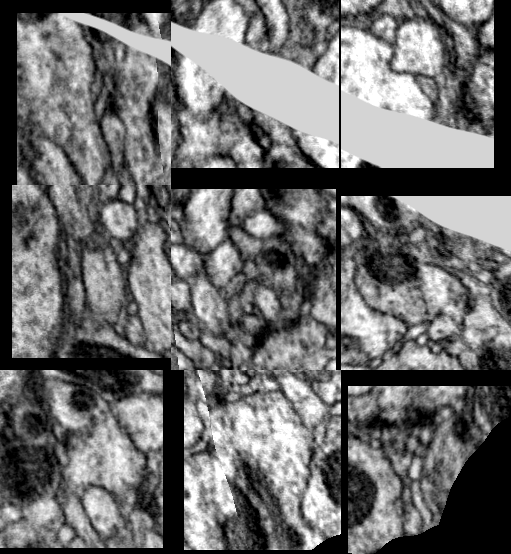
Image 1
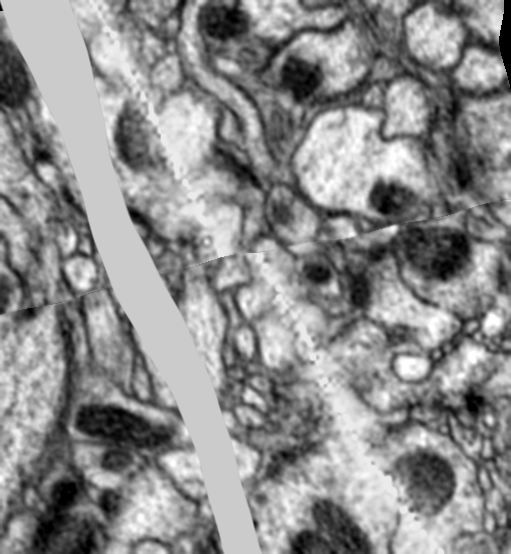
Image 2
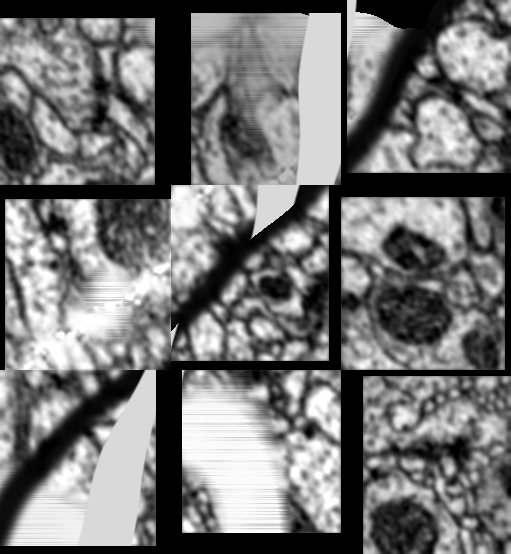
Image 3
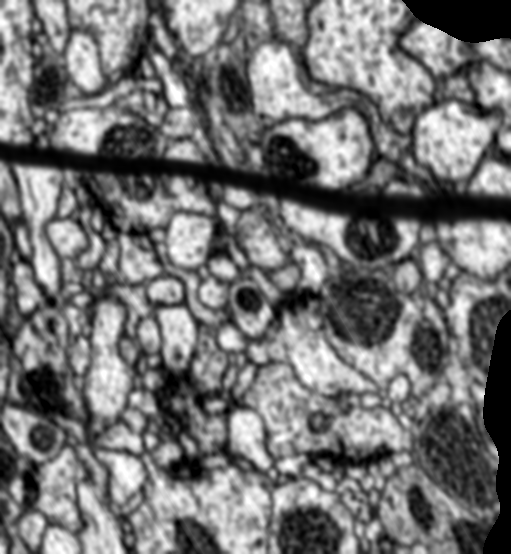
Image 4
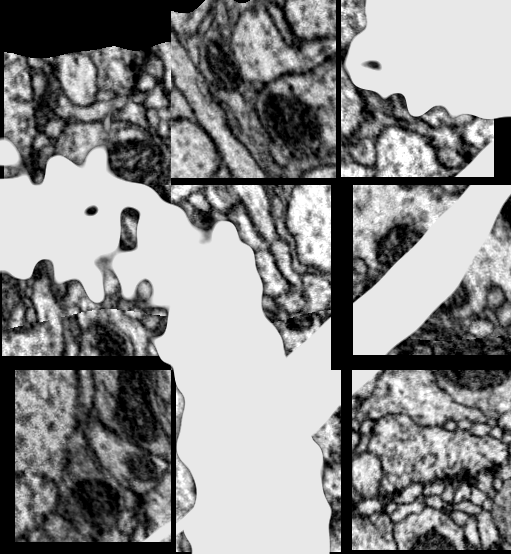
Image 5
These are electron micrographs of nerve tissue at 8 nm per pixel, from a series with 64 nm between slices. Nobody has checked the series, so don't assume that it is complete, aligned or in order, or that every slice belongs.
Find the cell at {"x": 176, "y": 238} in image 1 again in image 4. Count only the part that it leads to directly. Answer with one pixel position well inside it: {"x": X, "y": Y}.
{"x": 138, "y": 265}

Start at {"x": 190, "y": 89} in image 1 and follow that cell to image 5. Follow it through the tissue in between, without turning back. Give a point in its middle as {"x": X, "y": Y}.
{"x": 188, "y": 158}

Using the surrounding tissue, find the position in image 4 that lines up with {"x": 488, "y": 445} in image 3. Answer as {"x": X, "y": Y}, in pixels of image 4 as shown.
{"x": 398, "y": 457}

